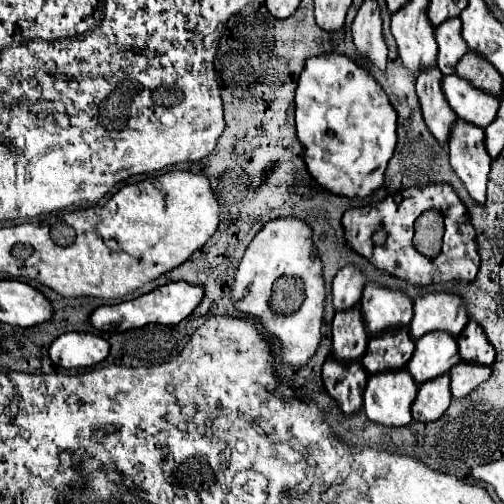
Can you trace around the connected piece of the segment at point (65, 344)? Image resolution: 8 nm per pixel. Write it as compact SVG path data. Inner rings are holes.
M67 332L49 346L51 360L61 368L89 368L109 354L109 342L89 332Z

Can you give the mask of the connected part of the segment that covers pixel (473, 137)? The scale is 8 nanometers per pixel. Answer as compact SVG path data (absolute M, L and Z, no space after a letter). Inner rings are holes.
M457 120L449 136L449 162L475 204L485 206L491 156L483 144L483 130Z

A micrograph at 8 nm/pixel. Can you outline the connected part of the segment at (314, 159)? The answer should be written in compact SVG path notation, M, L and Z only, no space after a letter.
M323 54L309 58L299 76L295 90L295 122L297 138L305 150L305 166L311 178L327 192L347 198L369 198L385 182L387 162L393 156L397 142L397 112L389 104L383 88L361 66L343 54Z

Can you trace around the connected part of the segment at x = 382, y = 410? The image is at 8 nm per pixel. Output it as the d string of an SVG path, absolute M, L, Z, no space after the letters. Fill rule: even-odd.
M381 372L369 378L369 384L363 394L365 416L381 426L401 428L409 424L411 404L417 396L417 384L409 378L409 372Z

